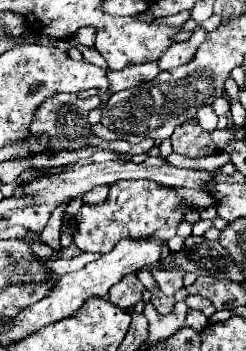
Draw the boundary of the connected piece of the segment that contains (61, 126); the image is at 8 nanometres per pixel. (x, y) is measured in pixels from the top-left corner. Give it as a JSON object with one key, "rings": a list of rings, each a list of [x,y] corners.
{"rings":[[[60,93],[60,95],[52,95],[48,99],[44,99],[38,109],[34,111],[34,121],[30,123],[30,131],[34,135],[40,133],[48,133],[50,135],[50,145],[54,147],[54,151],[80,151],[86,149],[88,145],[94,147],[102,147],[102,149],[114,149],[125,154],[140,154],[149,151],[155,144],[153,139],[144,139],[140,143],[131,144],[125,140],[118,139],[115,141],[106,141],[92,135],[90,131],[90,123],[88,123],[88,113],[92,109],[96,109],[100,105],[100,97],[90,97],[90,99],[78,99],[72,93]]]}

